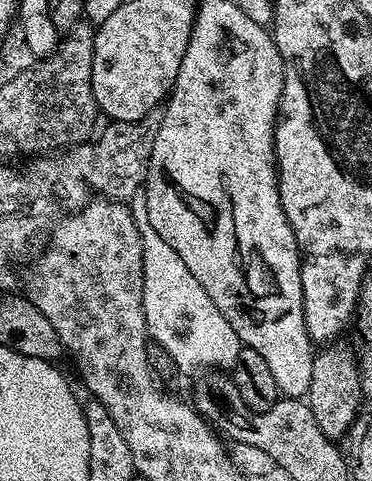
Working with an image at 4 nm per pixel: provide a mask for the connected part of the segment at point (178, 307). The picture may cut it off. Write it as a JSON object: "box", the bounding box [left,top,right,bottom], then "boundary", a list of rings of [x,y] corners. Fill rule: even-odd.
{"box":[130,195,241,371],"boundary":[[[136,195],[130,198],[131,214],[135,216],[137,227],[141,231],[143,248],[143,310],[147,335],[155,341],[162,352],[168,353],[175,361],[176,370],[195,369],[194,371],[227,371],[232,368],[238,357],[241,342],[237,331],[229,327],[229,319],[217,311],[213,299],[193,279],[193,271],[185,267],[185,259],[153,231],[149,223],[146,196]]]}

